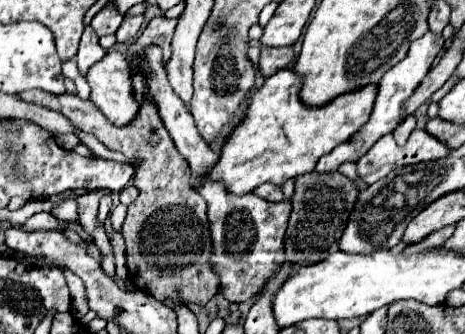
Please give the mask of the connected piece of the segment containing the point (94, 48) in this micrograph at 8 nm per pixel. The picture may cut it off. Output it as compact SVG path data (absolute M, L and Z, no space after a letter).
M86 26L84 34L82 34L82 40L80 40L80 48L78 48L78 54L76 54L76 62L78 62L78 68L82 74L88 72L88 68L98 62L102 56L106 54L106 50L98 44L98 36L96 32Z

